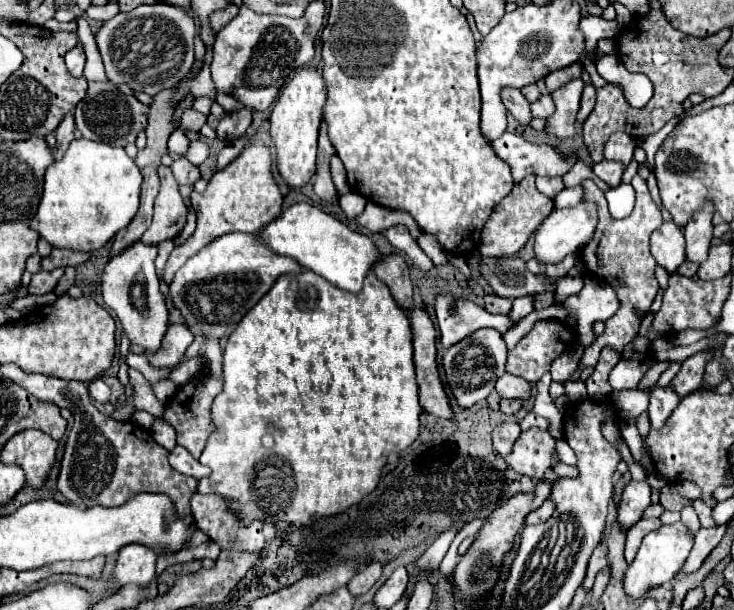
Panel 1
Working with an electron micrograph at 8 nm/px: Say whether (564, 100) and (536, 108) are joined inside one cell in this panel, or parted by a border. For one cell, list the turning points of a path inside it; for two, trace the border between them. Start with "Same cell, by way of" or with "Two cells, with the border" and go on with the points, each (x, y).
Two cells, with the border (546, 120), (549, 117), (551, 117), (553, 113), (555, 113), (555, 104), (553, 98), (551, 97), (551, 94)

